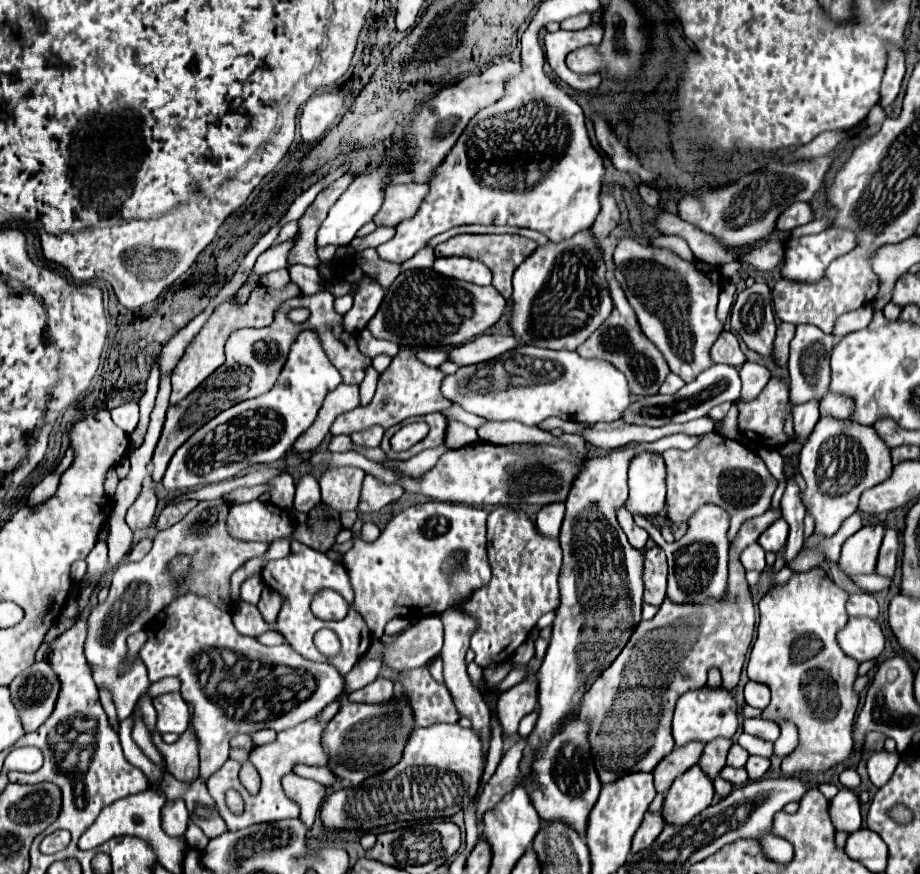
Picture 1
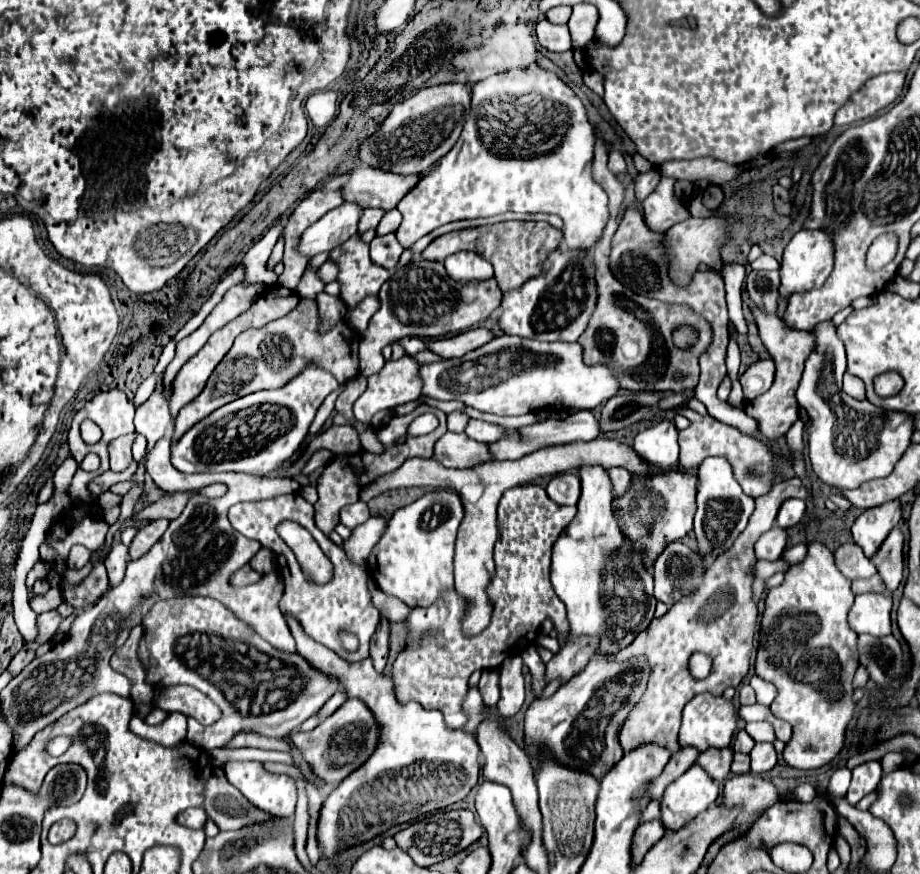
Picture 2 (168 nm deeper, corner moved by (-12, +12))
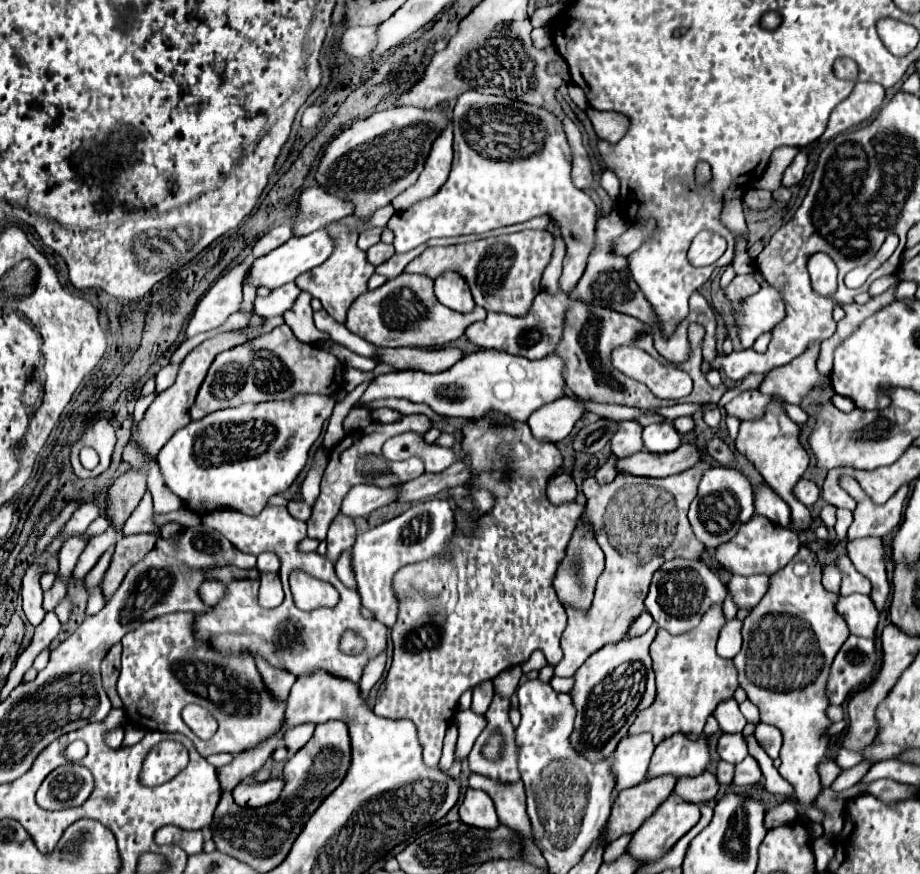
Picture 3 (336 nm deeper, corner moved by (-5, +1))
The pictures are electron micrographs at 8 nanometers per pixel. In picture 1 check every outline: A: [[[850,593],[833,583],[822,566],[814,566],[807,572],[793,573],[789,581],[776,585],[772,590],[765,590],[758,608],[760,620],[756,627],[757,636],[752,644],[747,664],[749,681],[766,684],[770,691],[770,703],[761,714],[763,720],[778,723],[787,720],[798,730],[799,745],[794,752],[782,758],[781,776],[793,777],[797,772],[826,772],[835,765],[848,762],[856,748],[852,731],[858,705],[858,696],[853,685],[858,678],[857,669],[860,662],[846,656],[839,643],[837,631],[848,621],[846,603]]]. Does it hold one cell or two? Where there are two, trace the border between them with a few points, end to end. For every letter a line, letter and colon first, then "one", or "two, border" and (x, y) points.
A: one

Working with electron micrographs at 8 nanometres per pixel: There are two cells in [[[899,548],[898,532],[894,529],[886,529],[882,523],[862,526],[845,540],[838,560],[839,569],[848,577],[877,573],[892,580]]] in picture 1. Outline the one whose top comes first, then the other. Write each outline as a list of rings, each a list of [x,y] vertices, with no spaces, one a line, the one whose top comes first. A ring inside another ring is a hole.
[[[879,523],[874,526],[862,526],[858,532],[849,536],[841,549],[839,569],[848,577],[875,573],[884,532],[886,528]]]
[[[886,529],[879,550],[879,555],[877,557],[875,573],[879,576],[886,577],[889,580],[893,579],[895,566],[897,565],[899,548],[900,544],[898,542],[898,532],[894,529]]]

